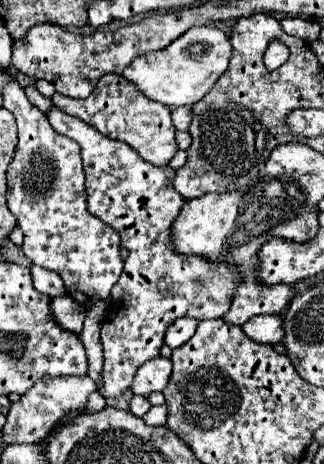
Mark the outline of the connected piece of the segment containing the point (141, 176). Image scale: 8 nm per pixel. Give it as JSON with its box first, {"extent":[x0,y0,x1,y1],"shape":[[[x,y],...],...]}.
{"extent":[46,105,238,399],"shape":[[[54,105],[50,107],[46,117],[50,125],[54,127],[54,131],[74,139],[82,149],[82,161],[84,161],[84,173],[86,173],[86,195],[88,195],[86,199],[88,199],[90,215],[98,217],[100,221],[116,229],[122,237],[122,245],[130,251],[124,263],[124,271],[112,289],[110,309],[106,313],[102,335],[100,335],[102,347],[104,347],[104,369],[102,369],[102,381],[98,383],[98,391],[106,399],[120,397],[132,387],[132,377],[136,375],[138,367],[160,355],[166,329],[176,319],[180,317],[194,317],[198,321],[220,319],[228,311],[228,301],[234,293],[238,277],[224,263],[208,263],[208,259],[198,257],[198,255],[178,255],[168,247],[170,225],[174,223],[182,205],[186,203],[186,199],[172,187],[172,179],[174,179],[172,167],[156,167],[156,165],[146,163],[126,143],[112,141],[106,135],[98,135],[94,127],[88,127],[84,121],[56,109]]]}

